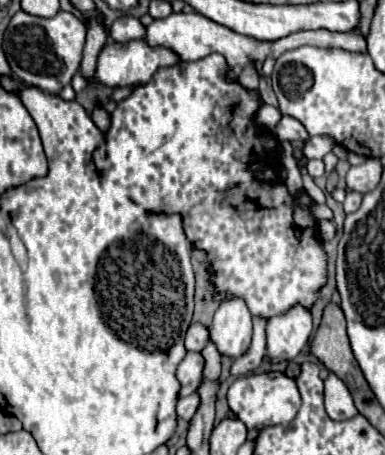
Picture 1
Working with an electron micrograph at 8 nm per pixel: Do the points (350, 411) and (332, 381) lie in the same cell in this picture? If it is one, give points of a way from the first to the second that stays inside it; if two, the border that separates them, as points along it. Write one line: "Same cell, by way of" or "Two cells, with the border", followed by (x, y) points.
Same cell, by way of (343, 396)

